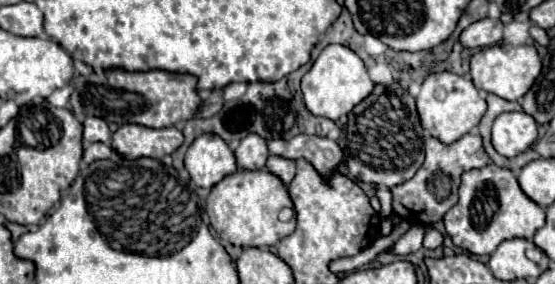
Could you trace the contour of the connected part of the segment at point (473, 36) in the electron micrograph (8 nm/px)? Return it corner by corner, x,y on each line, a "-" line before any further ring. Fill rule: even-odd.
482,19
472,23
468,29
462,31
460,43
464,47
490,47
502,41
504,35
504,25
500,19

